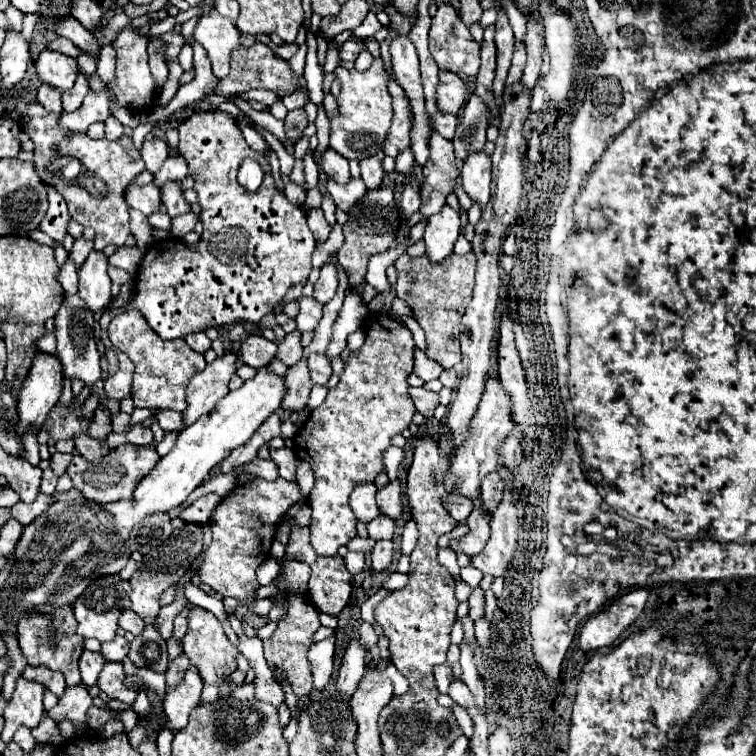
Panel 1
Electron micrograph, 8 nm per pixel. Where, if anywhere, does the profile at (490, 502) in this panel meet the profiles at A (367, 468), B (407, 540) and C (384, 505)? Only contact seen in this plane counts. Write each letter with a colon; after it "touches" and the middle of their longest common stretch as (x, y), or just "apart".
A: apart
B: apart
C: apart

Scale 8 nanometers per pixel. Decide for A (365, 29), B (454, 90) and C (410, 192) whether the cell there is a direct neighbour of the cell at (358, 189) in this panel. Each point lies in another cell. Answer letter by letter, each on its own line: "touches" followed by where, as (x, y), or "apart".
A: apart
B: apart
C: apart

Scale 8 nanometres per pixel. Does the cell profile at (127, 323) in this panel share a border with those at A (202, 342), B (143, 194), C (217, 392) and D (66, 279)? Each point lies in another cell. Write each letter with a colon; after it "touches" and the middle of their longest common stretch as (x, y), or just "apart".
A: touches (192, 348)
B: apart
C: touches (188, 384)
D: apart

